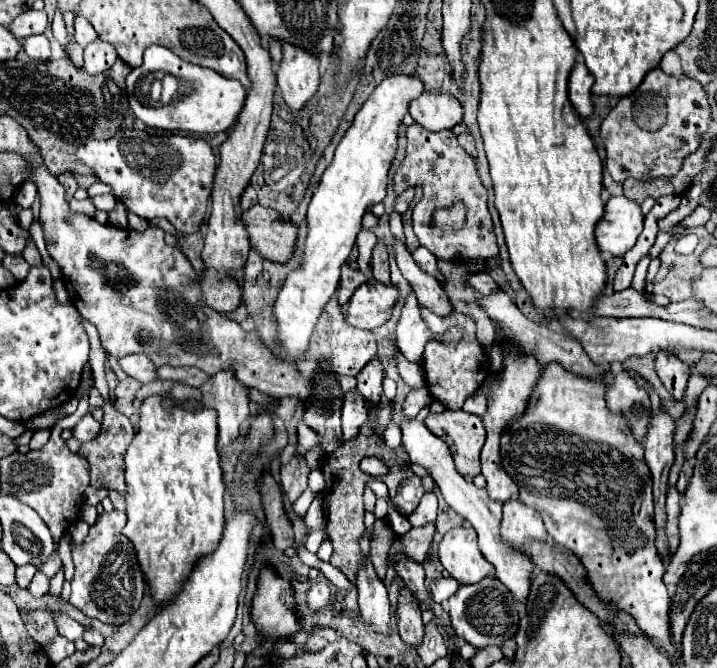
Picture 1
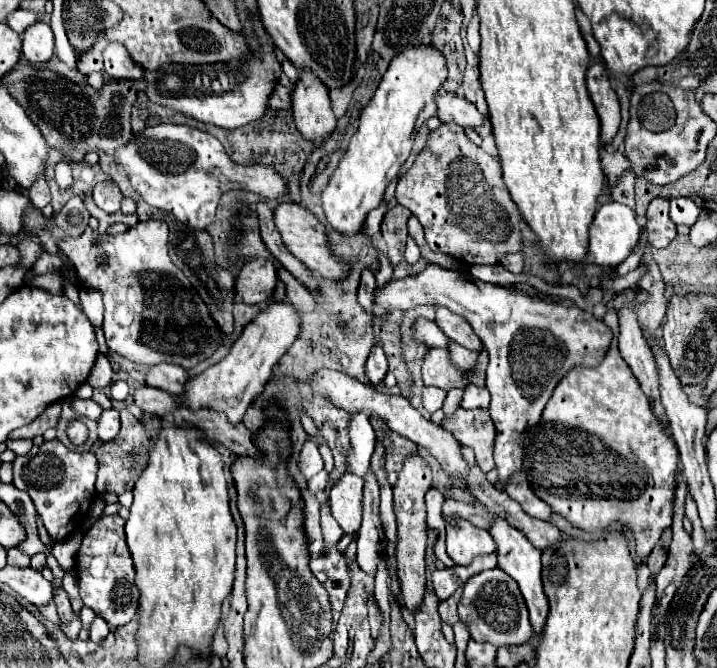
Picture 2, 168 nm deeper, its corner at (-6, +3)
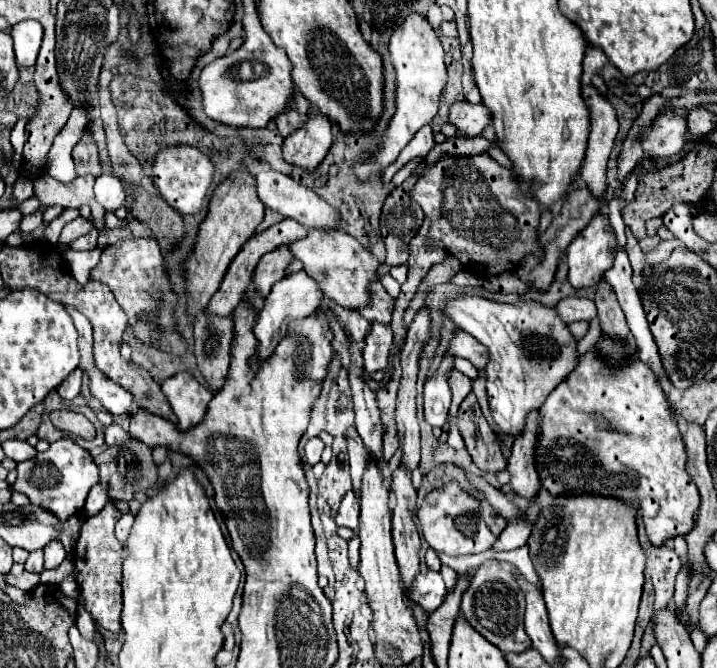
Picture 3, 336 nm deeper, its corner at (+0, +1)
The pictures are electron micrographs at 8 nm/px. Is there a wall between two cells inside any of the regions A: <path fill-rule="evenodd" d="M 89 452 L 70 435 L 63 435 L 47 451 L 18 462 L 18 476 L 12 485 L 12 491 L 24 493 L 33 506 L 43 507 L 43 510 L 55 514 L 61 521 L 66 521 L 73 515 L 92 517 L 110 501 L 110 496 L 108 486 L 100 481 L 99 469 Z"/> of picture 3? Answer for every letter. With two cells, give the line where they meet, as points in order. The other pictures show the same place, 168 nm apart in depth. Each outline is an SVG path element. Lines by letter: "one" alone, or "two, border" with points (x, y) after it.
A: two, border (99, 481), (86, 495), (83, 514)

